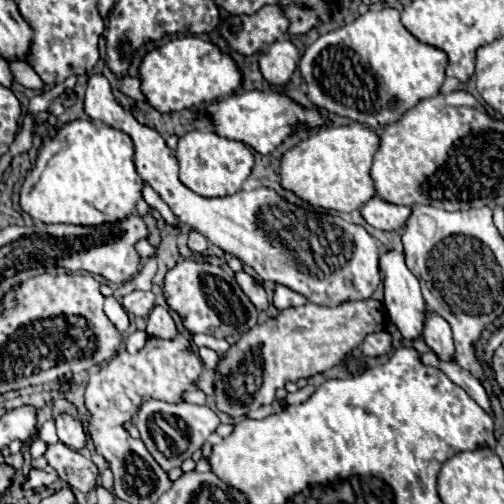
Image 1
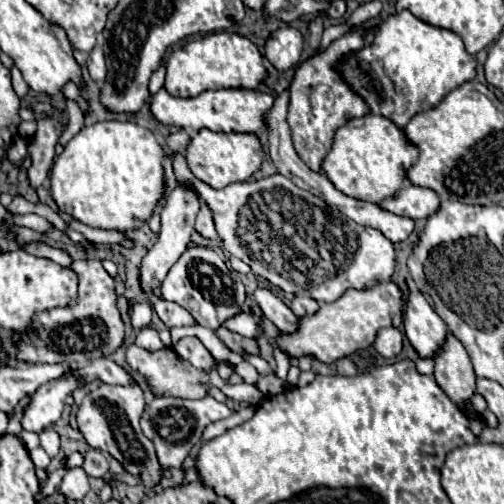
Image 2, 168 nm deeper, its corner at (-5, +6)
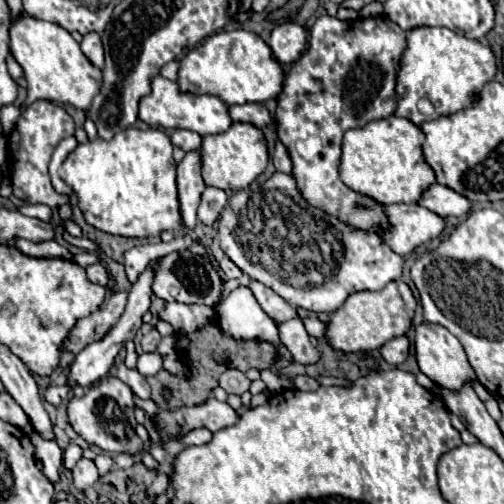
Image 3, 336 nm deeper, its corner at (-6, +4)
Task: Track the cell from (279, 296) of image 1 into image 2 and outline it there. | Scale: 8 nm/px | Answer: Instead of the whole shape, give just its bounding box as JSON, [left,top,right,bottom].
[289,296,319,316]

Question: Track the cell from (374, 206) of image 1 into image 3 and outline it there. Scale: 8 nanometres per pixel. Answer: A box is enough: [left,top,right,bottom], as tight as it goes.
[418,184,474,218]

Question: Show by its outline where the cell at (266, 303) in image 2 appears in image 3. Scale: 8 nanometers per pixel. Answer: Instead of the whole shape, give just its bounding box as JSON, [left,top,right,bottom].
[278,318,320,366]

